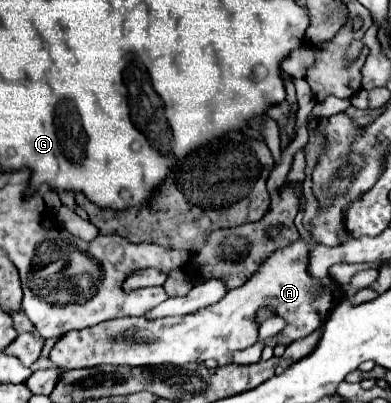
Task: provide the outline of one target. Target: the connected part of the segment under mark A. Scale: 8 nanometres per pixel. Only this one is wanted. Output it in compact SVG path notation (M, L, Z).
M298 238L296 242L272 252L258 268L258 272L248 278L248 282L244 282L236 290L230 290L220 302L208 306L206 310L150 322L146 318L118 318L100 322L84 330L72 330L56 342L50 352L50 360L64 370L68 368L68 362L82 362L82 366L150 366L190 364L214 358L218 364L228 364L232 352L258 342L256 314L260 308L268 308L272 314L280 316L286 322L286 326L276 336L264 340L264 346L290 346L292 342L302 340L314 330L322 328L330 310L336 306L322 304L324 298L344 298L344 294L340 294L340 288L338 294L334 292L334 280L330 276L314 278L308 274L308 256L310 244L304 238Z

